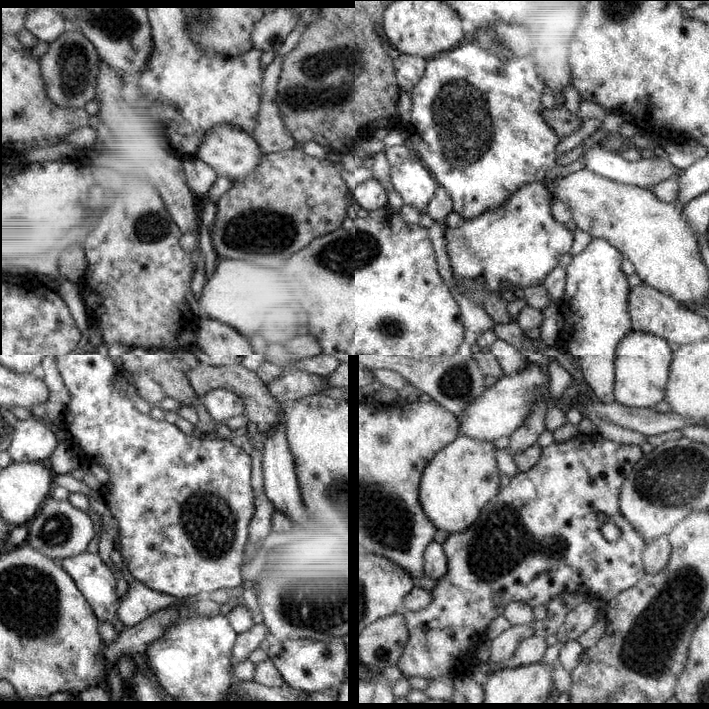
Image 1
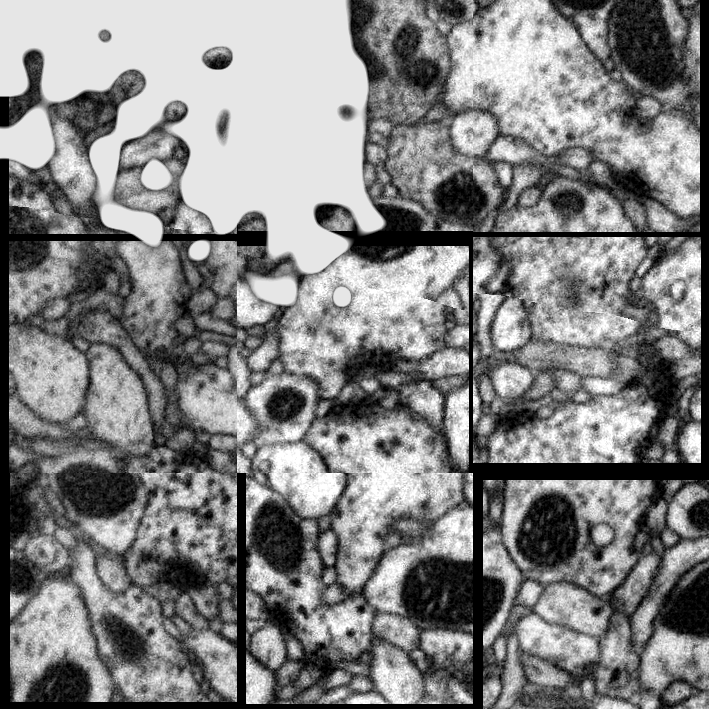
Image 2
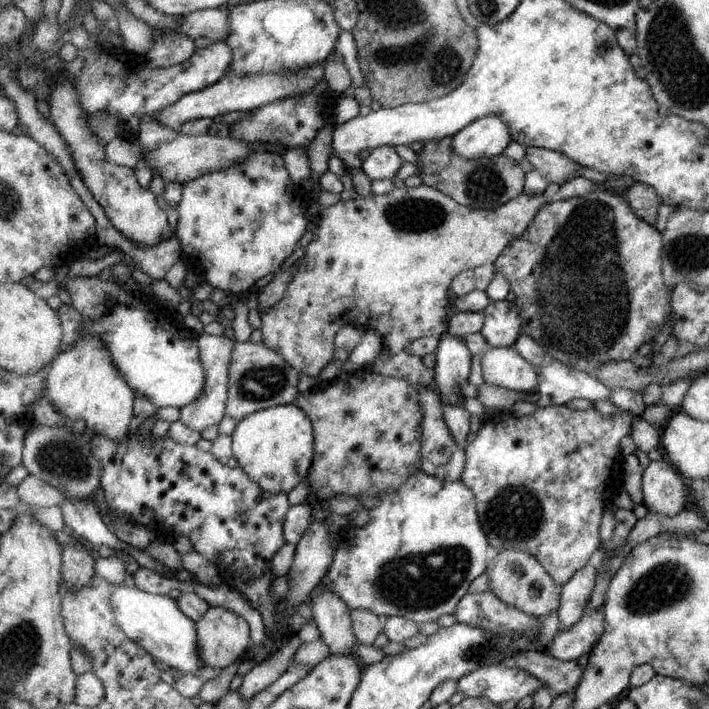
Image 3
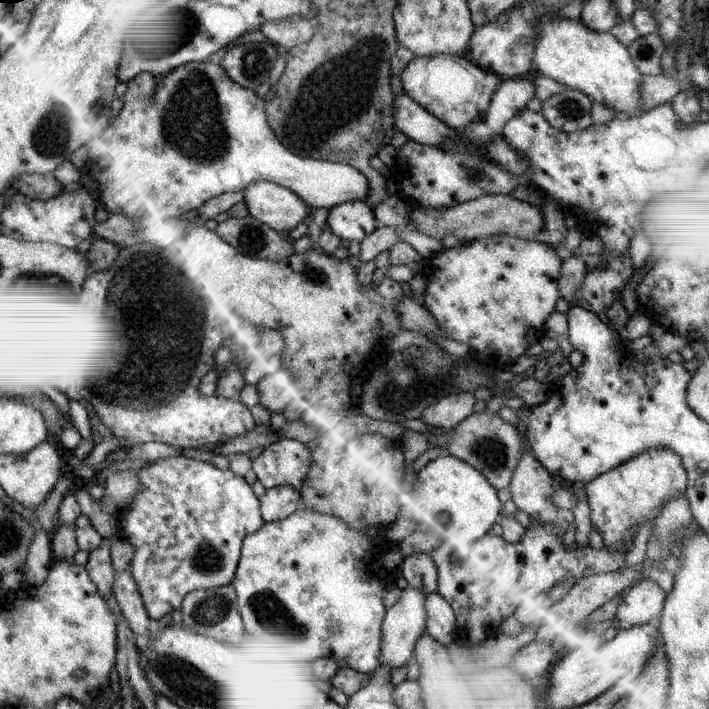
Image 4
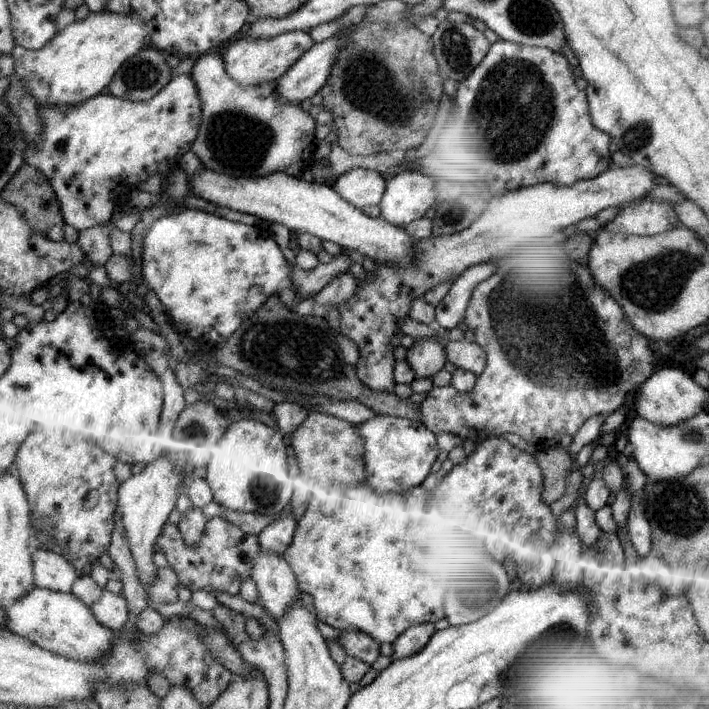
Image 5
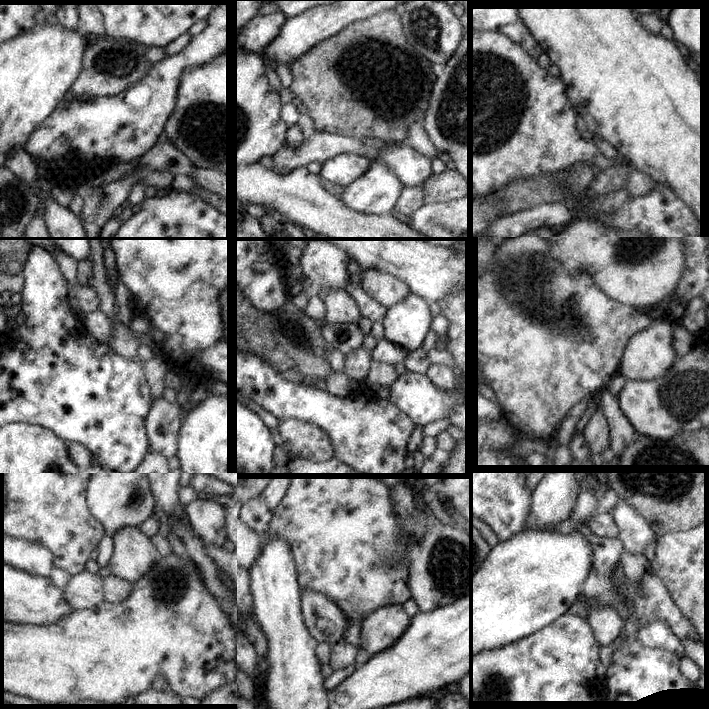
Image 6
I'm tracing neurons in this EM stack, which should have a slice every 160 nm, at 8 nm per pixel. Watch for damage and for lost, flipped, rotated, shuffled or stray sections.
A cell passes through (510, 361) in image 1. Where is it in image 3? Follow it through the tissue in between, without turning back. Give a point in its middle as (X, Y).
(212, 408)

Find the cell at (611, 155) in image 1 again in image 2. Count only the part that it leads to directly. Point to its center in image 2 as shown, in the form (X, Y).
(157, 143)

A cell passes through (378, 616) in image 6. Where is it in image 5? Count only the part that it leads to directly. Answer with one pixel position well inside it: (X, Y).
(411, 643)

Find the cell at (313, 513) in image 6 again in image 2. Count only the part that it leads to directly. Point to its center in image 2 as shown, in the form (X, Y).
(462, 575)

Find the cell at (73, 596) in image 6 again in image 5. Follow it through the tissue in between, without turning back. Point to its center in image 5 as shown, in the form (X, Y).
(112, 609)

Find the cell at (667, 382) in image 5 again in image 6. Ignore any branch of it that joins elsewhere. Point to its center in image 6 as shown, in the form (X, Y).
(650, 355)

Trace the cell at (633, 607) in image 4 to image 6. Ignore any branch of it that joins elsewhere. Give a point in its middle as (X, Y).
(30, 556)

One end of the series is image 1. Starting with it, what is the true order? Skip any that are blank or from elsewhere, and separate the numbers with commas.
1, 2, 3, 4, 5, 6

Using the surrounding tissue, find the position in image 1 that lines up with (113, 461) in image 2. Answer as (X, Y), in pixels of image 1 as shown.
(653, 451)

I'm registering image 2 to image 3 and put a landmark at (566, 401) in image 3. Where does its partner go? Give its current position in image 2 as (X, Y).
(573, 401)

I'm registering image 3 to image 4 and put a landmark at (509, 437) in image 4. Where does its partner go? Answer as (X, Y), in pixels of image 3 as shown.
(222, 373)

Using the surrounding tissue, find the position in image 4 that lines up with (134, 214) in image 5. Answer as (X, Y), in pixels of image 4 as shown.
(569, 245)

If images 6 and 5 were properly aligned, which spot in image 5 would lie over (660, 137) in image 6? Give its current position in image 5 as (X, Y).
(687, 156)

